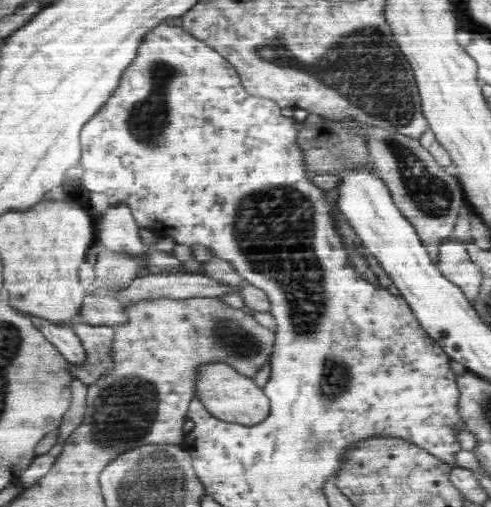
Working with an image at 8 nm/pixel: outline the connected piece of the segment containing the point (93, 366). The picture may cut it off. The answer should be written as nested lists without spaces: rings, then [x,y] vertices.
[[[78,323],[75,332],[81,337],[87,351],[86,365],[73,365],[71,373],[76,379],[81,378],[87,385],[101,382],[115,370],[114,356],[117,328],[113,326]]]

